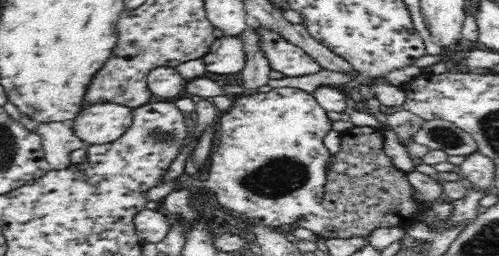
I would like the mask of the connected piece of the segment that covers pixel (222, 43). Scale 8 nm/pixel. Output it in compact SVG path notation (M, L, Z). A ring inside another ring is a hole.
M224 35L214 39L210 52L203 56L208 72L214 74L236 74L245 67L245 50L240 36Z

